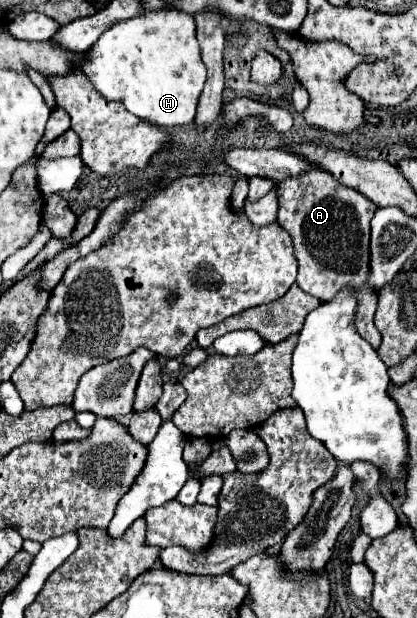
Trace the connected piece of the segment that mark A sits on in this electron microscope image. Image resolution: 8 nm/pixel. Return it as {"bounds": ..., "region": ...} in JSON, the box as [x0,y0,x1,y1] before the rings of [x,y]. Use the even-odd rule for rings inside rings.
{"bounds":[277,170,381,350],"region":[[[311,170],[281,180],[277,184],[277,202],[277,222],[291,234],[295,256],[299,260],[297,286],[321,302],[329,302],[339,290],[351,288],[357,298],[355,330],[377,350],[381,344],[381,334],[373,326],[375,290],[367,282],[371,270],[369,222],[377,206],[363,194],[335,182],[323,170]]]}

